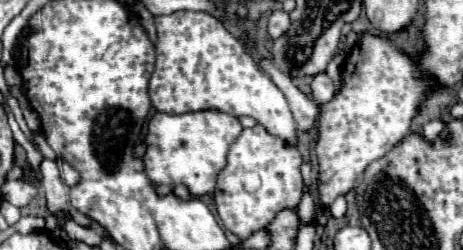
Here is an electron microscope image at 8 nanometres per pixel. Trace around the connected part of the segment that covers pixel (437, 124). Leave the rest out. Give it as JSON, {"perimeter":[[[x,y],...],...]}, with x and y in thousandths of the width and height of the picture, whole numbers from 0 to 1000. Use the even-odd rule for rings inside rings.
{"perimeter":[[[929,484],[929,492],[920,492],[916,516],[911,516],[911,548],[916,548],[920,564],[937,564],[937,556],[955,532],[955,516],[959,516],[959,492],[955,492],[955,484]]]}

